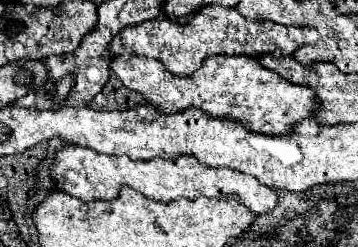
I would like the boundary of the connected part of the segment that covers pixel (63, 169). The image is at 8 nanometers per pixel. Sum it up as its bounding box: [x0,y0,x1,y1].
[53,145,277,215]

